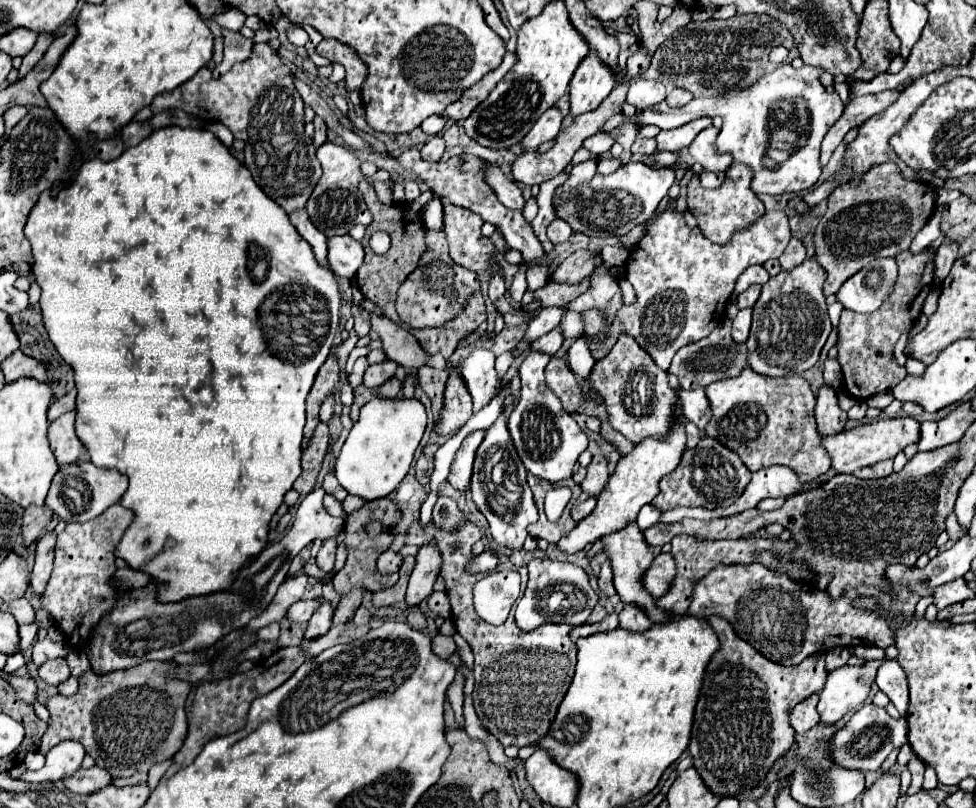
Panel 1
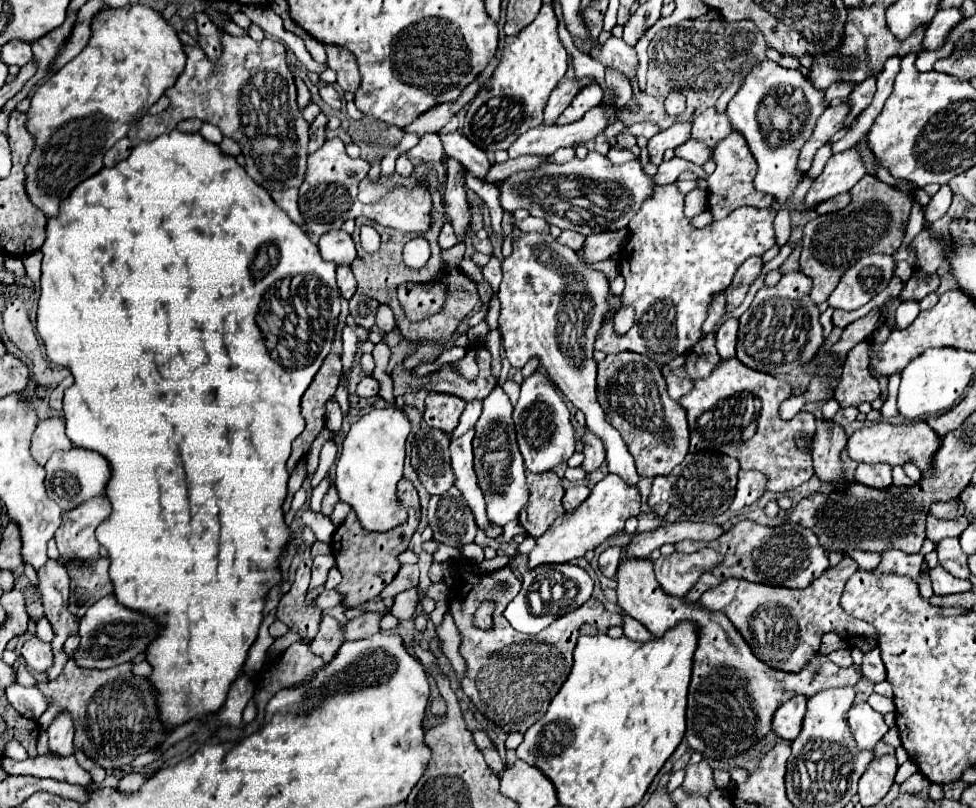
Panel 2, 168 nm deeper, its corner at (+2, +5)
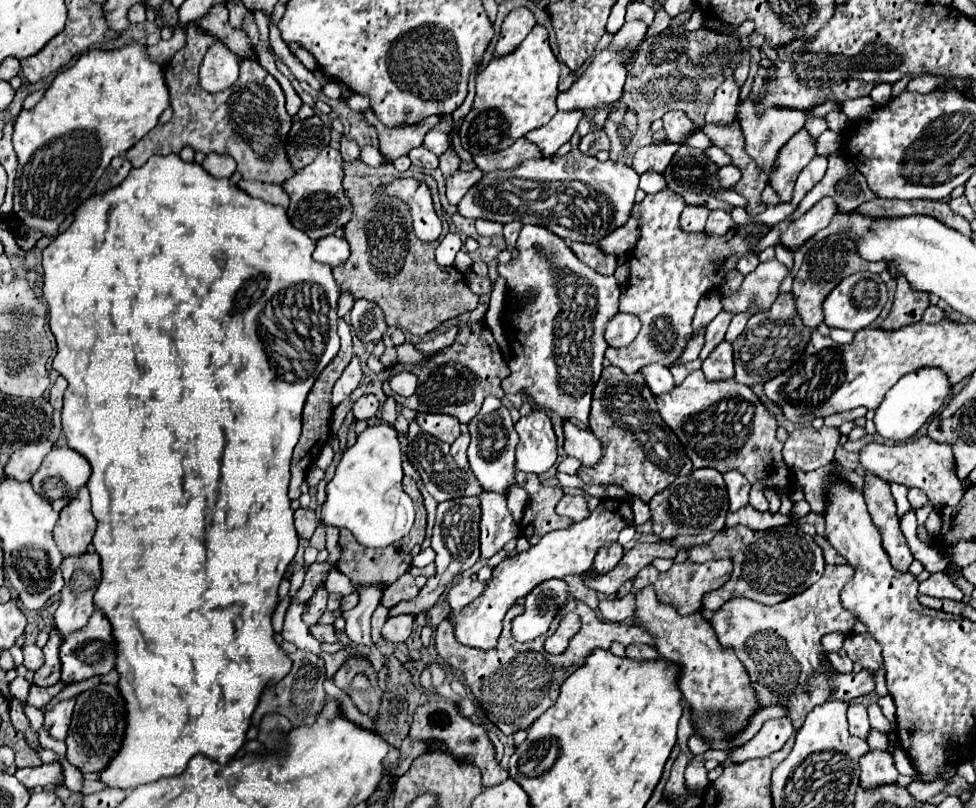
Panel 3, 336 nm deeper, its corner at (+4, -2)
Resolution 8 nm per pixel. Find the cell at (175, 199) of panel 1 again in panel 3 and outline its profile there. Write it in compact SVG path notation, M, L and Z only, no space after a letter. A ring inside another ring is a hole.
M169 154L169 156L151 156L147 160L145 166L141 168L133 168L129 172L129 176L115 188L109 188L107 192L103 194L93 194L89 200L85 200L85 204L81 204L81 208L77 208L75 212L75 218L71 222L71 226L61 232L57 238L53 238L53 242L43 250L43 300L49 304L49 328L57 340L57 356L53 360L53 370L57 370L61 376L67 378L69 386L65 390L65 402L63 402L63 414L61 414L61 420L63 420L63 432L67 436L67 442L69 442L69 448L73 448L75 452L83 454L93 472L91 472L91 478L87 482L87 488L91 492L91 502L93 502L93 514L97 516L99 524L97 524L97 530L95 530L95 536L93 536L93 546L97 550L97 554L101 556L101 568L103 568L103 578L101 578L101 584L99 584L99 590L95 592L95 606L109 618L111 626L113 626L113 636L117 640L117 664L115 664L115 670L119 672L121 680L119 680L119 690L125 698L125 708L127 708L127 728L125 728L125 738L123 738L123 746L121 746L121 752L109 762L109 766L101 772L101 780L111 786L111 788L135 788L135 786L141 786L141 784L147 784L147 782L155 782L159 778L165 778L165 776L177 776L185 770L187 762L191 760L193 754L201 752L205 756L209 756L211 760L217 760L219 764L227 764L235 752L243 746L245 742L245 732L249 728L249 722L251 722L251 714L259 702L259 696L265 688L267 682L271 680L281 680L289 670L291 670L291 660L281 652L279 644L275 644L273 640L273 626L271 626L271 612L273 612L273 606L277 604L277 588L285 576L285 570L287 566L291 564L295 552L297 552L297 532L295 532L295 526L293 526L293 510L289 508L289 496L287 496L287 486L289 486L289 462L291 462L291 454L293 454L293 448L299 440L299 434L301 434L301 412L303 412L303 404L305 404L305 398L313 386L313 382L317 380L317 376L323 372L323 368L335 358L337 350L339 350L339 336L337 336L337 298L339 298L339 288L333 280L333 274L331 274L331 266L327 264L319 264L311 258L315 250L315 242L305 236L305 232L297 230L289 220L287 220L287 212L281 208L281 206L271 206L271 204L265 204L257 198L251 198L245 190L237 188L235 184L229 182L229 178L213 178L201 164L195 164L195 162L183 162L177 154ZM259 276L265 278L265 282L257 280ZM301 282L309 282L309 284L317 284L321 286L323 290L323 316L321 316L321 338L311 338L309 336L309 346L319 346L319 358L313 354L313 360L307 356L303 356L303 380L295 382L295 384L289 384L285 380L279 380L273 370L269 368L269 362L267 362L267 356L265 356L265 350L263 350L263 344L257 336L257 318L259 318L259 312L265 308L267 300L271 300L277 292L281 290L287 290L295 284L301 284ZM313 362L313 364L311 364Z

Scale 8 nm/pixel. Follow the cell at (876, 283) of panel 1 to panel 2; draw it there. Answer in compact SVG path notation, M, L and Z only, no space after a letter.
M889 255L861 257L851 269L847 269L829 297L829 307L855 311L881 293L891 281L895 261Z

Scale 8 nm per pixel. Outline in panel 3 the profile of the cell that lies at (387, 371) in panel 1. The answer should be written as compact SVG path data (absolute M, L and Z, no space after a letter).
M365 394L361 396L355 404L353 404L353 414L355 414L355 420L367 420L371 418L379 408L379 402L373 394Z

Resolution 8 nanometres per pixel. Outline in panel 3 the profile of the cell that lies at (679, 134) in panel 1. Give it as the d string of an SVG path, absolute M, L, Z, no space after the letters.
M649 144L649 146L643 146L633 156L633 170L637 174L643 174L647 170L663 174L665 168L669 166L673 154L677 152L677 148L679 148L679 144Z

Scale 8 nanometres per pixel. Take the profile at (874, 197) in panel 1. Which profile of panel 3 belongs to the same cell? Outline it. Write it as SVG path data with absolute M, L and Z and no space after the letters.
M837 232L837 236L827 236L825 240L819 240L813 244L813 248L809 248L799 272L795 274L793 280L793 294L797 298L797 312L803 318L803 324L809 328L815 328L821 320L823 320L823 310L821 304L825 300L825 296L841 282L841 278L847 278L855 272L863 272L863 270L871 270L881 274L883 270L887 270L885 262L867 262L861 260L861 256L857 256L857 242L851 240L851 236L845 236L845 232Z

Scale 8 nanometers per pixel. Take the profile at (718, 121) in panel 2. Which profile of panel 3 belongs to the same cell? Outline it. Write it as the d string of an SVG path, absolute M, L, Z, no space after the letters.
M727 78L715 92L715 98L705 114L705 124L731 124L737 112L739 102L739 88L733 78Z

